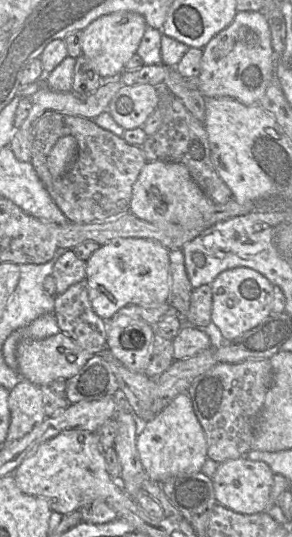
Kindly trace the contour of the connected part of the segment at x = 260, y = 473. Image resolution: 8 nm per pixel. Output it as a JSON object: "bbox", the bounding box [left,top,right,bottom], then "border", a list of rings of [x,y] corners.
{"bbox":[212,456,274,514],"border":[[[246,456],[230,459],[218,465],[212,476],[218,504],[240,514],[257,514],[270,508],[270,493],[274,473],[263,461],[252,461]]]}

